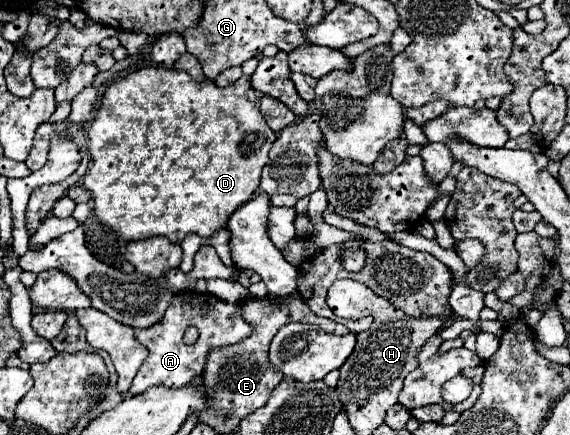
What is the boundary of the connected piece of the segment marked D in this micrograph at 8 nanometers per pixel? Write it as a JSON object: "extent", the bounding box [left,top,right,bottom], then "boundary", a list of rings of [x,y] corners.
{"extent":[84,66,276,244],"boundary":[[[158,66],[136,70],[136,72],[128,74],[126,78],[112,82],[108,86],[108,90],[104,92],[102,104],[100,104],[96,118],[92,120],[90,130],[88,130],[92,164],[84,176],[84,188],[92,196],[94,216],[128,242],[144,240],[144,238],[152,238],[152,236],[166,236],[168,240],[180,244],[184,240],[184,236],[188,236],[188,234],[198,234],[198,236],[208,238],[208,236],[216,234],[220,228],[226,228],[232,212],[256,194],[256,190],[260,186],[260,172],[262,172],[264,164],[268,162],[268,152],[270,152],[272,144],[276,142],[276,134],[268,128],[268,124],[264,122],[264,118],[260,114],[260,108],[258,108],[260,98],[262,98],[262,92],[256,92],[246,80],[240,80],[228,88],[218,88],[212,80],[206,80],[200,84],[200,82],[194,82],[182,70],[166,70],[166,68],[158,68]]]}

